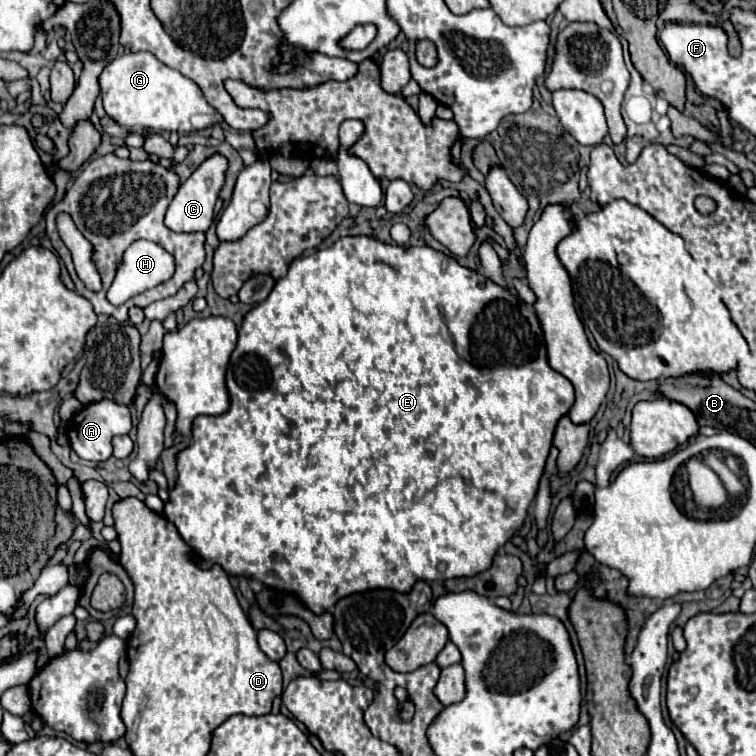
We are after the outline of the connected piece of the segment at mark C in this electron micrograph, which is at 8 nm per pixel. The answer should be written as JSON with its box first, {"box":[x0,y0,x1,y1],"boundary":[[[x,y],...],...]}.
{"box":[164,153,228,231],"boundary":[[[214,153],[210,157],[206,157],[198,169],[180,185],[178,193],[174,195],[168,211],[166,211],[166,219],[164,223],[172,229],[172,231],[208,231],[208,227],[214,221],[214,205],[218,201],[218,193],[224,187],[226,181],[226,169],[228,169],[228,159],[222,153]]]}

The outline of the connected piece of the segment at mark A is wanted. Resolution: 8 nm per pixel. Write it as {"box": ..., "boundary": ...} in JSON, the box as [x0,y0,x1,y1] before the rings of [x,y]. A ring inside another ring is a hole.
{"box":[68,399,132,461],"boundary":[[[102,399],[100,403],[90,403],[84,411],[80,411],[68,423],[68,439],[72,449],[88,461],[106,461],[112,455],[112,437],[124,435],[132,429],[132,417],[128,405],[112,403],[110,399]]]}

